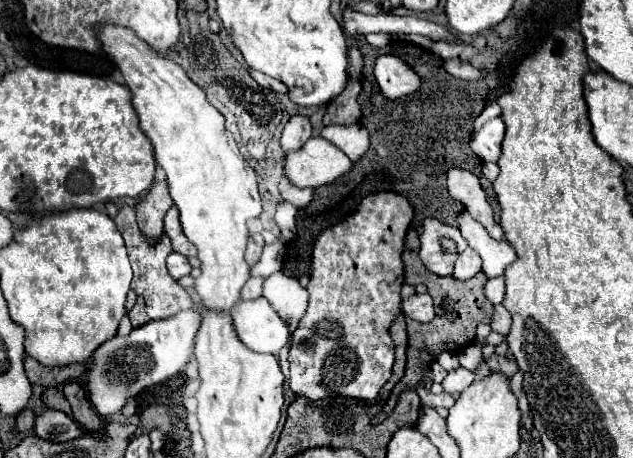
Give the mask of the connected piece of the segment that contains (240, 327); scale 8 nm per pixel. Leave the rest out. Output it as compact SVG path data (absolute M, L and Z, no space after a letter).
M264 297L254 301L238 301L230 309L230 317L238 339L250 351L278 355L290 337L286 323L278 319L276 311L272 311Z

